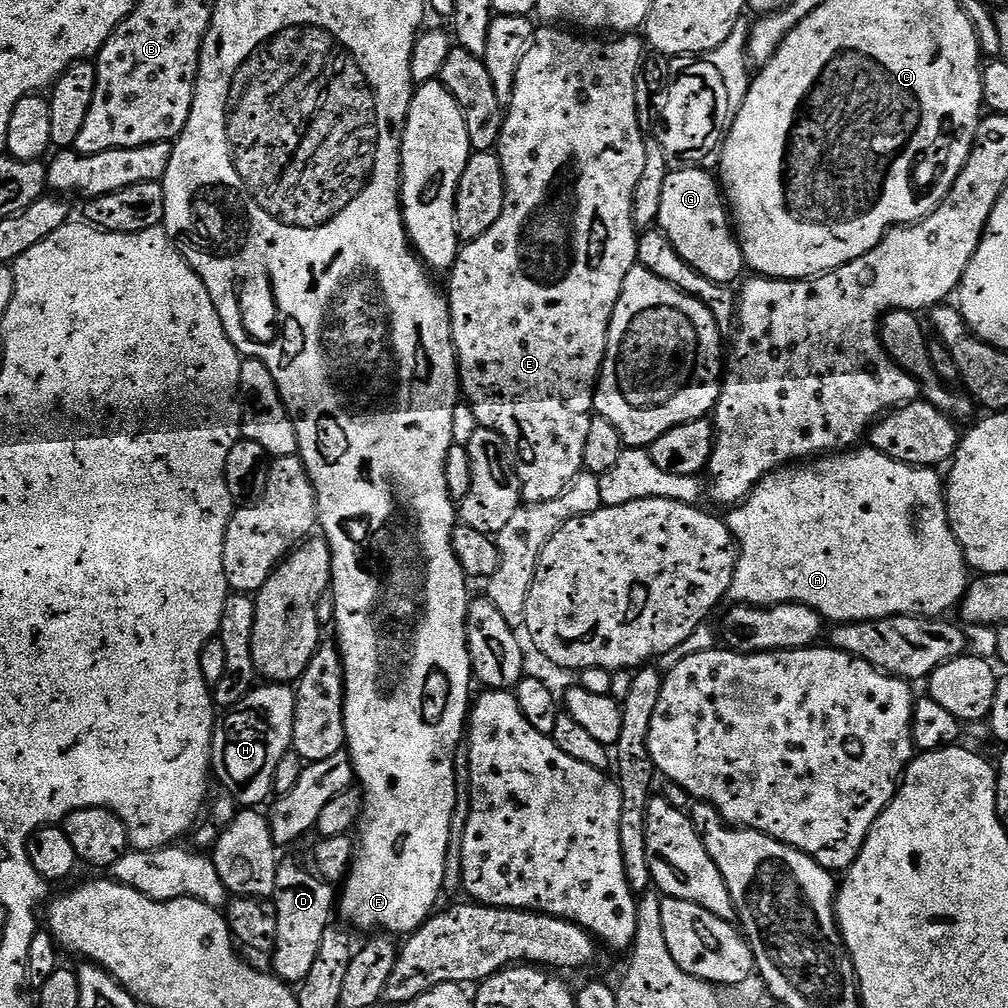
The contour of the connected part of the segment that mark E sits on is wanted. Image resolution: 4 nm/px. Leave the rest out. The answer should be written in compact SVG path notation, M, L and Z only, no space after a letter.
M560 26L540 27L535 29L534 43L528 47L528 53L518 66L512 101L506 106L508 117L502 120L500 129L498 155L504 175L504 209L498 222L494 222L494 226L490 226L486 234L476 240L467 241L461 247L450 269L447 277L448 288L446 287L448 308L452 312L452 341L456 347L456 362L460 366L463 399L473 408L479 427L494 430L504 440L514 461L520 494L525 505L550 502L551 499L558 498L567 491L584 467L586 434L590 434L594 419L594 397L600 378L600 367L604 365L604 355L608 349L608 331L614 306L624 289L626 274L630 274L630 270L638 264L638 229L632 217L632 199L638 186L638 178L642 178L642 169L646 166L645 129L636 113L636 79L641 74L642 61L645 59L645 41L636 34L608 38L612 40L595 40L592 37L595 35L577 34Z

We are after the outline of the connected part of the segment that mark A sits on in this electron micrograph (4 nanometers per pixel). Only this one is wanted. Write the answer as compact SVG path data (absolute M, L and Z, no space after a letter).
M857 446L851 450L841 450L835 454L824 454L819 458L809 459L807 462L796 462L791 466L781 466L775 472L770 472L762 477L752 489L747 500L743 501L739 506L733 507L729 516L726 516L728 529L732 532L733 538L736 540L738 555L736 557L736 573L732 575L731 599L736 599L735 603L740 606L755 606L758 608L771 608L773 604L801 604L802 606L810 606L825 621L839 622L842 624L851 624L854 620L881 620L887 616L928 616L928 588L948 588L948 596L952 600L959 601L963 597L970 583L970 569L967 560L964 559L964 551L958 542L958 538L954 538L952 528L948 524L948 510L946 507L946 484L942 479L941 473L936 468L915 468L909 464L903 464L897 460L892 460L889 456L884 456L871 446Z

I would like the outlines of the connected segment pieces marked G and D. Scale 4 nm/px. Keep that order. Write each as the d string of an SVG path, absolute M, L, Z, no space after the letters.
M680 166L669 171L666 186L662 186L658 228L668 235L674 250L678 250L700 276L716 284L732 286L736 279L739 281L745 275L744 252L740 249L721 185L717 177L708 172L711 171L700 166Z
M288 860L276 869L276 917L278 918L278 934L276 950L271 953L271 971L277 978L289 986L298 986L310 974L314 967L314 958L318 955L318 946L322 946L322 934L333 923L334 905L338 896L333 885L321 880L315 871L303 868L300 864Z

